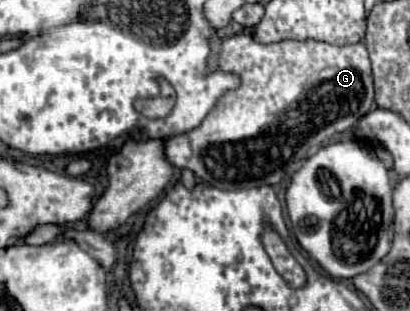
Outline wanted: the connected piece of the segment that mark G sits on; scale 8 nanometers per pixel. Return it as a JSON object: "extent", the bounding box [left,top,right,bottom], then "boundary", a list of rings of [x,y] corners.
{"extent":[169,35,373,189],"boundary":[[[235,35],[229,37],[221,43],[221,53],[219,53],[219,69],[223,71],[233,71],[237,75],[241,75],[241,87],[237,91],[229,91],[225,93],[217,105],[213,107],[213,111],[203,119],[203,123],[199,127],[195,127],[193,131],[185,133],[185,135],[175,135],[169,139],[169,161],[177,167],[177,169],[191,169],[195,173],[195,177],[203,183],[209,183],[211,187],[217,189],[249,189],[249,187],[261,187],[261,185],[277,185],[281,183],[281,179],[285,175],[295,173],[301,163],[313,153],[317,151],[325,141],[329,141],[333,135],[347,131],[349,127],[357,125],[357,121],[371,111],[371,103],[373,103],[373,75],[371,75],[371,61],[369,61],[369,53],[365,43],[355,43],[355,45],[343,45],[343,47],[335,47],[329,43],[321,43],[321,41],[281,41],[281,43],[269,43],[269,45],[261,45],[253,39],[253,35]]]}

